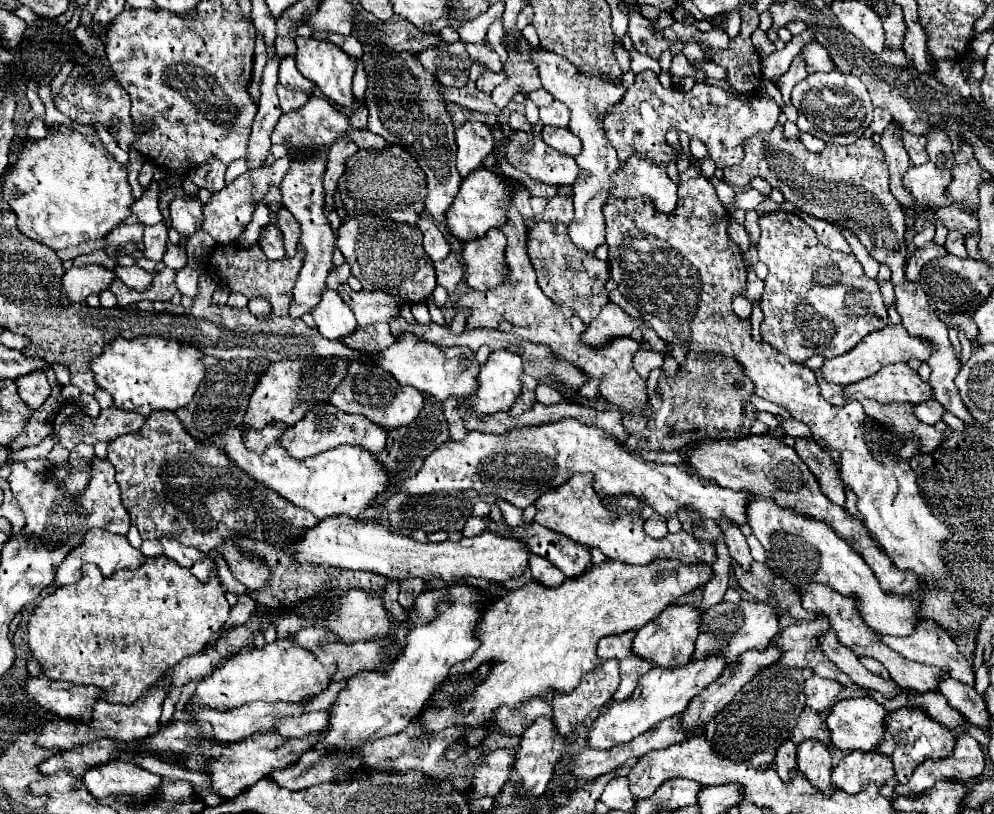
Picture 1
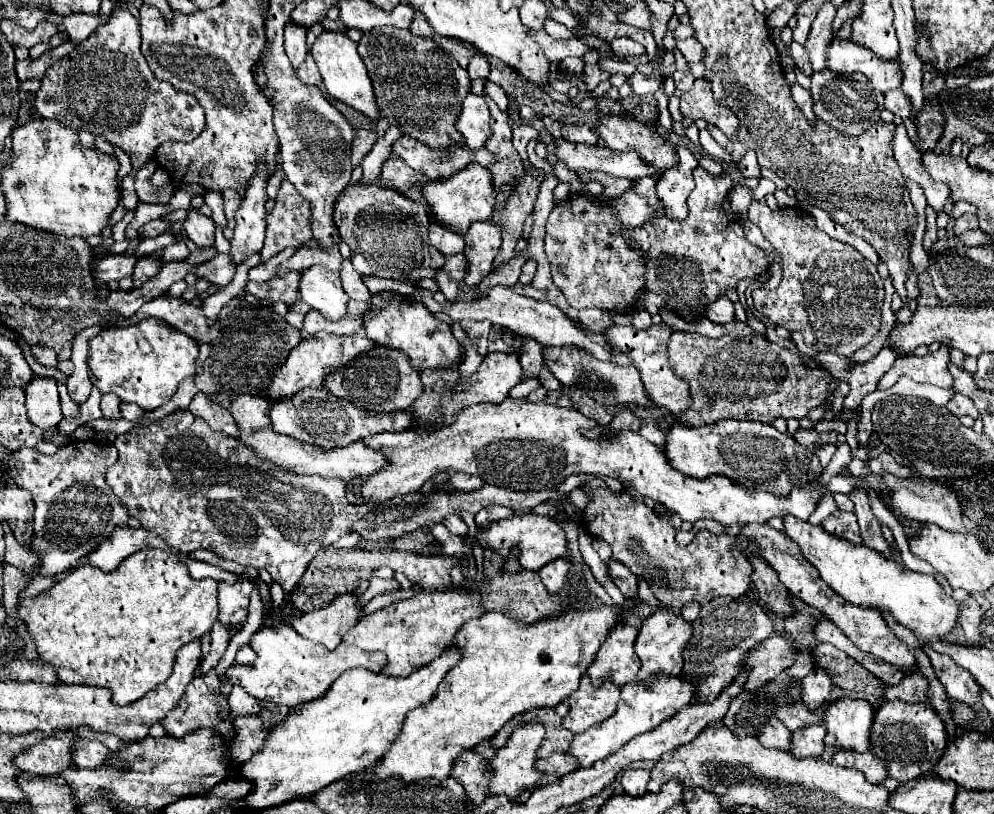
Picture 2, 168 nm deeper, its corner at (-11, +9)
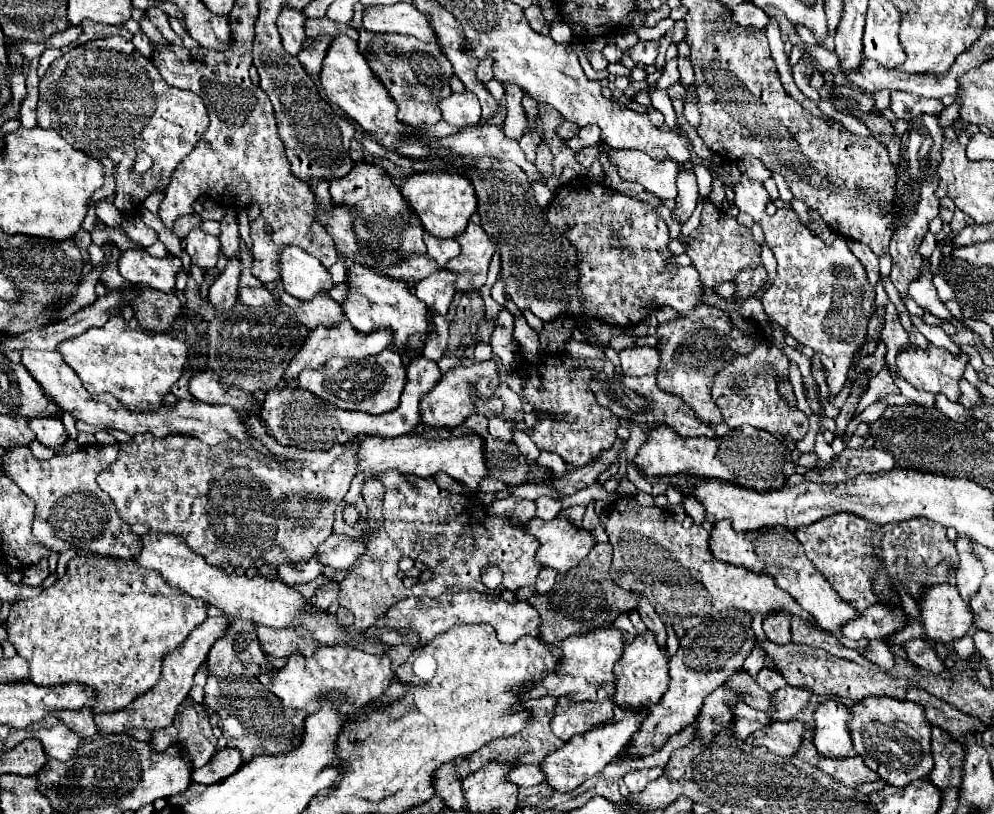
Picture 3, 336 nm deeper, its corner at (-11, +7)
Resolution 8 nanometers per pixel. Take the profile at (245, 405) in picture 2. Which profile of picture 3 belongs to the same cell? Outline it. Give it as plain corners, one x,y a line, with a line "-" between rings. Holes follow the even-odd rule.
209,369
195,371
195,375
189,381
189,393
209,405
231,405
237,411
247,411
253,415
259,415
259,403
253,399
253,395
243,393
237,387
223,387
217,379
217,375

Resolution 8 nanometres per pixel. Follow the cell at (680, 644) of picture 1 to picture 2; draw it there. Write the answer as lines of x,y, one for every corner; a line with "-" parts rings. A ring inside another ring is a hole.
657,609
653,615
649,615
643,621
639,635
635,639
635,653
643,661
643,667
637,673
637,681
647,683
647,679
651,675
657,675
659,671
667,673
671,677
677,677
683,669
683,651
685,651
685,645
691,637
691,629
693,627
689,623
685,623
683,617
679,617
667,609

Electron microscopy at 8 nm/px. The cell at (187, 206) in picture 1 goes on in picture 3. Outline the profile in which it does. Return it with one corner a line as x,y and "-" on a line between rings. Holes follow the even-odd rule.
193,227
187,235
187,253
193,263
203,269
215,267
219,259
219,239
205,233
201,227

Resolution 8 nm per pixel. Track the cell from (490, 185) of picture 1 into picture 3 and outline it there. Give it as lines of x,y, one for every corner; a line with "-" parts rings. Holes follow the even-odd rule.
447,171
415,173
403,181
401,193
409,201
409,205
415,207
415,213
421,219
425,231
441,239
461,235
477,207
475,189
471,181
461,173
447,173

